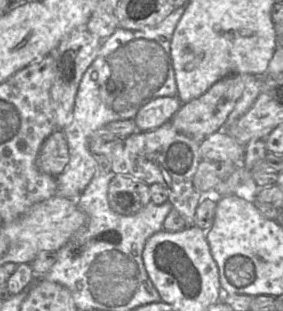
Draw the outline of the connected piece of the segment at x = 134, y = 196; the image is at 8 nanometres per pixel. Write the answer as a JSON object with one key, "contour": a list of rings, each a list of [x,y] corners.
{"contour":[[[115,175],[108,186],[108,202],[121,215],[133,215],[150,203],[149,185],[128,175]]]}

